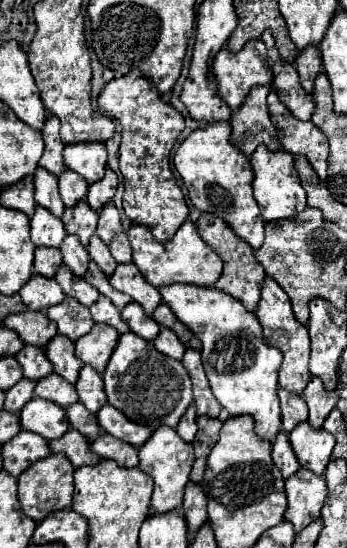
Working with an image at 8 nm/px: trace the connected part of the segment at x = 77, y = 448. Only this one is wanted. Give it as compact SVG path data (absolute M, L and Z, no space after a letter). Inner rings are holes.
M70 429L60 439L50 441L48 445L50 445L52 453L64 453L76 469L82 467L82 465L94 465L94 463L98 463L96 453L90 453L88 439L82 437L76 429ZM90 455L92 455L92 459L90 459Z

